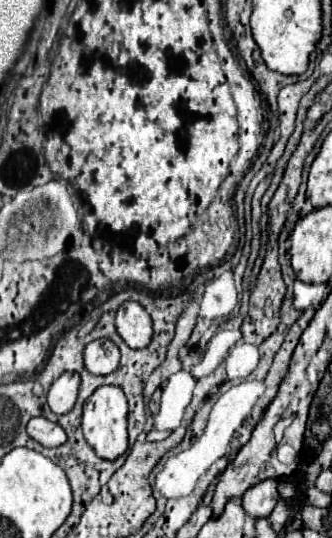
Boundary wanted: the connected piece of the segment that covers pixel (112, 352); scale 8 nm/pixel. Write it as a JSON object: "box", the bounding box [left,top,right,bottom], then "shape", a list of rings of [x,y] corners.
{"box":[85,340,119,374],"shape":[[[93,340],[85,346],[85,368],[91,374],[111,374],[119,366],[119,348],[111,340]]]}

